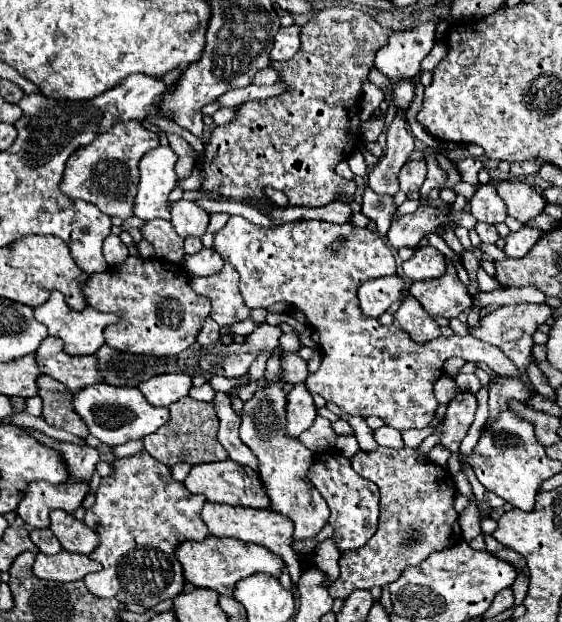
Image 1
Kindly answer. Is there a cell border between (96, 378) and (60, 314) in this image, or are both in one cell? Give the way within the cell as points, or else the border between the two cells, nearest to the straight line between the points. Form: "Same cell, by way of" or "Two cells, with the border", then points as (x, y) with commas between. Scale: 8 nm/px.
Two cells, with the border (49, 335), (62, 339), (64, 350), (68, 354), (71, 354), (72, 356), (96, 355)

